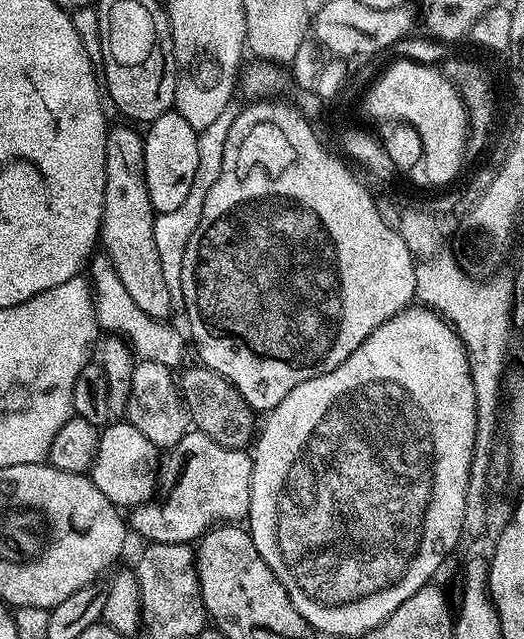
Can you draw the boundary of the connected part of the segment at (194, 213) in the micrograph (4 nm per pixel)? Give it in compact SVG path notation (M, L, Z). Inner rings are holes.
M235 96L232 100L228 100L228 104L219 113L214 123L198 131L200 164L196 164L196 180L192 180L192 189L180 204L180 208L175 208L173 212L154 215L156 252L160 255L160 265L164 271L164 280L167 281L168 290L172 292L176 302L182 299L182 269L184 268L184 252L188 252L188 240L192 240L202 219L204 200L208 200L208 192L220 176L220 168L224 164L224 143L228 141L228 132L232 129L232 124L236 124L236 116L240 116L243 109L244 102L241 102L241 97Z

